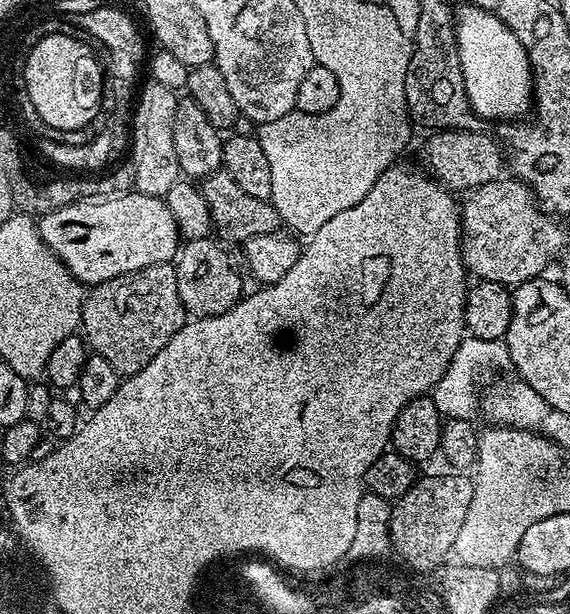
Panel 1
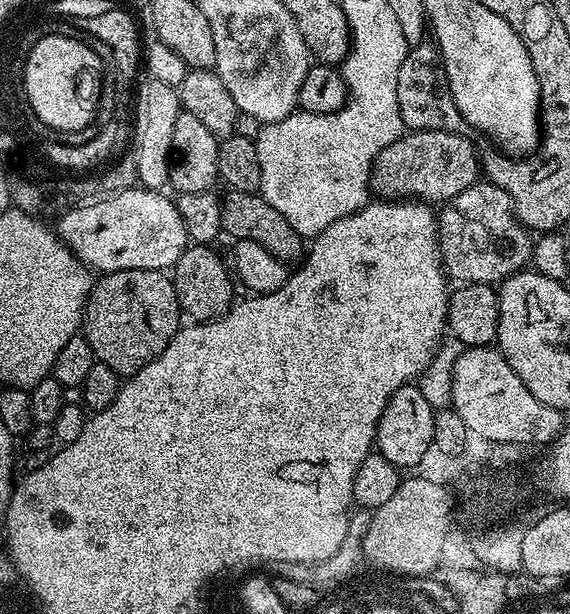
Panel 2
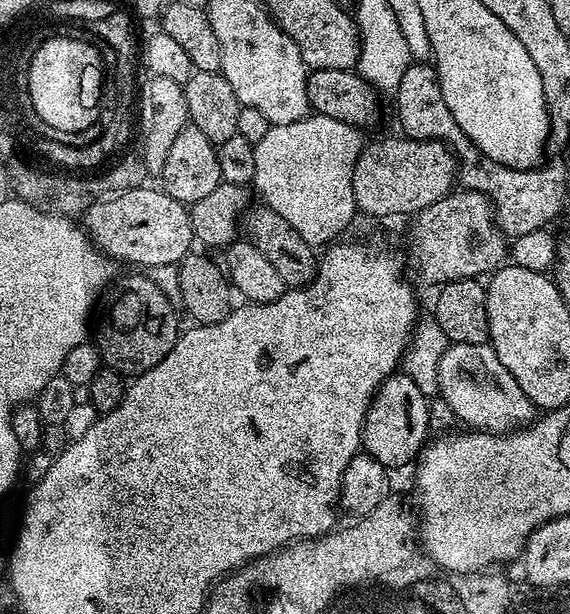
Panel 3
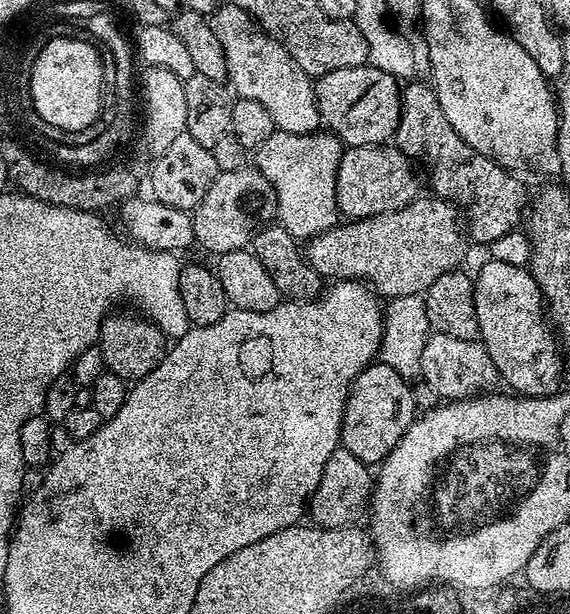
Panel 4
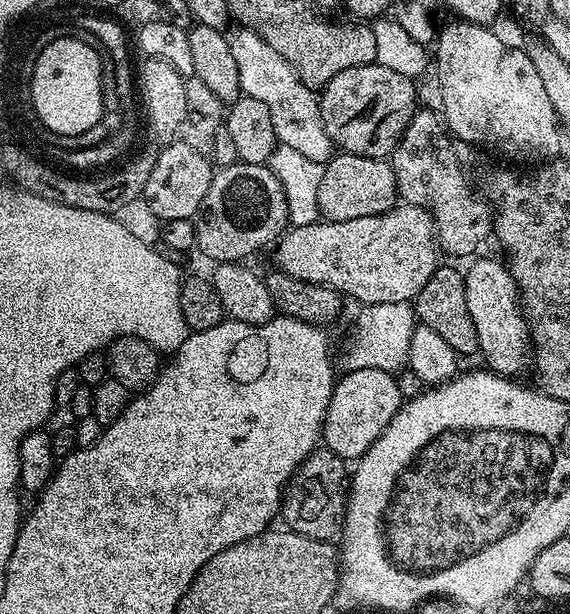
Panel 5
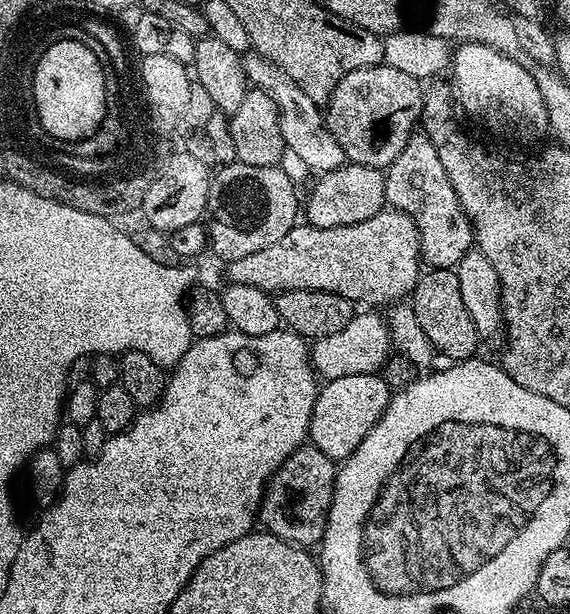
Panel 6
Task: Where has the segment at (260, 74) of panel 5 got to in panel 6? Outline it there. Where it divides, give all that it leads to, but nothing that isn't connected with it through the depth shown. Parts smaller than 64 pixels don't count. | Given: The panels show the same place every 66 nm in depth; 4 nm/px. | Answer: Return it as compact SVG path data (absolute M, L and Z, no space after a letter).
M245 55L244 69L255 87L263 88L270 94L270 98L274 98L280 115L284 147L287 151L298 154L298 158L302 158L309 173L323 174L330 170L338 170L345 164L342 146L334 142L334 134L330 134L321 105L315 104L297 84L290 82L290 78L283 76L270 61L264 60L261 56Z

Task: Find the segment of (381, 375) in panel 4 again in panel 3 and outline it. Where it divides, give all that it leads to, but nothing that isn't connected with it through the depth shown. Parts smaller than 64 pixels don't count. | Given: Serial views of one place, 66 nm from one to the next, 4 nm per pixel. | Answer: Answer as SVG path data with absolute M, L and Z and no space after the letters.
M397 370L384 379L368 413L364 419L364 429L360 435L360 443L365 444L372 452L383 460L384 468L401 468L411 465L414 457L424 447L429 439L428 433L428 404L429 397L414 386L414 382L403 371Z

